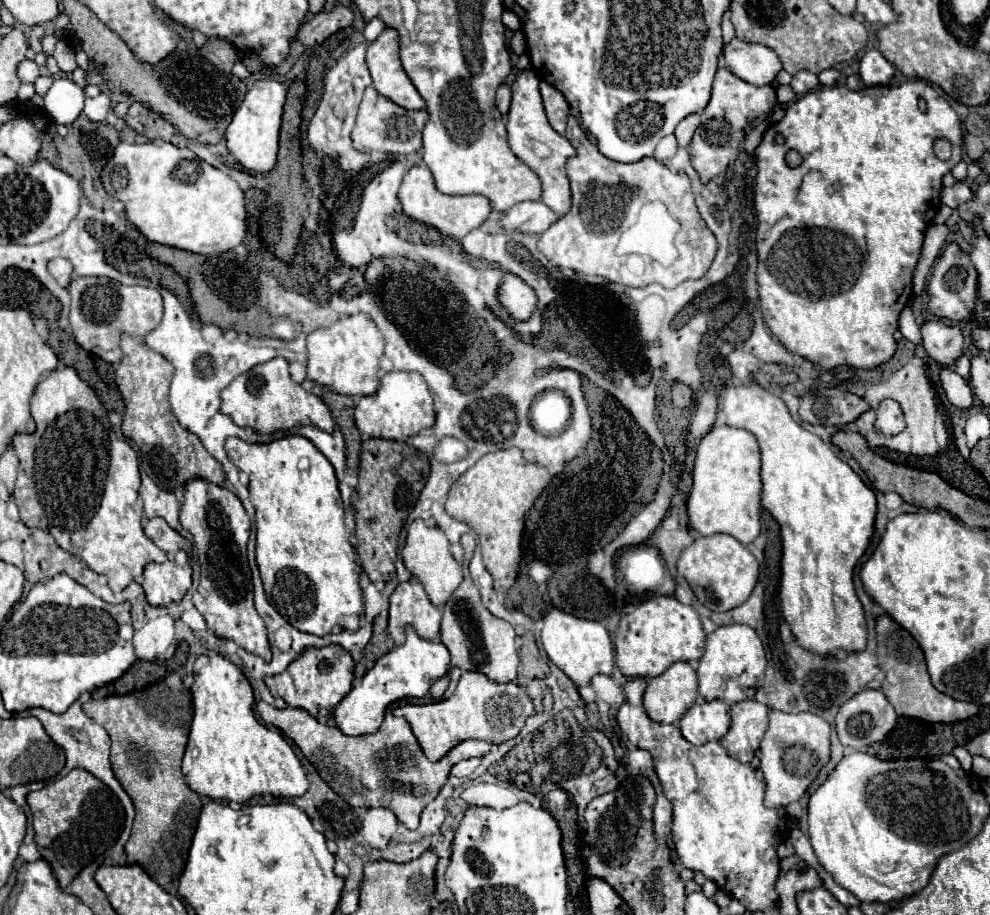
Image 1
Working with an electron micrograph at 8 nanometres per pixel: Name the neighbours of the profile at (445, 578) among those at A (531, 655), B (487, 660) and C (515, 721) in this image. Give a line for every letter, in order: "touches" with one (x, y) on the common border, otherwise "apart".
A: apart
B: touches (455, 589)
C: apart

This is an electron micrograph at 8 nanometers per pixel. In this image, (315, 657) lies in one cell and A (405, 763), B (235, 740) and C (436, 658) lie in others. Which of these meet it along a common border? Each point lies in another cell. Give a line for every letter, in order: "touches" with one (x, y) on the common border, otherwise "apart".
A: touches (309, 713)
B: apart
C: touches (342, 698)

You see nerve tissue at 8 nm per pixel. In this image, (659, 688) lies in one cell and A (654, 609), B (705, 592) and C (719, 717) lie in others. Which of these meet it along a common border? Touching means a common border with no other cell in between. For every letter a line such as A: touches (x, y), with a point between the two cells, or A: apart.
A: touches (669, 667)
B: apart
C: touches (687, 709)

